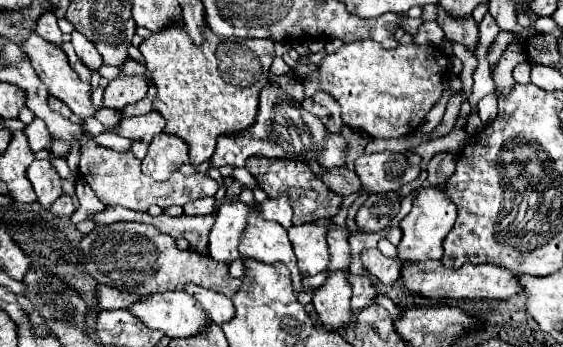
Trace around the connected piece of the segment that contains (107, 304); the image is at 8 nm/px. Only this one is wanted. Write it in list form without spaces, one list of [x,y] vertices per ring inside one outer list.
[[[99,287],[97,289],[99,295],[99,309],[127,309],[131,303],[135,301],[143,301],[143,297],[127,293],[127,291],[119,291],[115,287]]]

